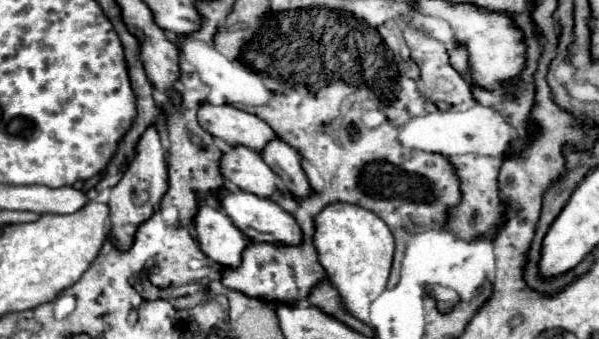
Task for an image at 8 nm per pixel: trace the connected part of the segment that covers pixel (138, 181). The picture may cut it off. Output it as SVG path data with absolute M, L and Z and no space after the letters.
M151 124L139 138L137 148L135 148L135 158L125 170L123 178L117 182L117 186L111 188L111 198L109 198L109 210L111 210L111 228L109 236L117 240L117 246L121 250L129 248L135 236L135 230L141 222L145 222L157 208L159 200L167 192L167 164L165 164L165 150L161 146L159 132L155 124Z

